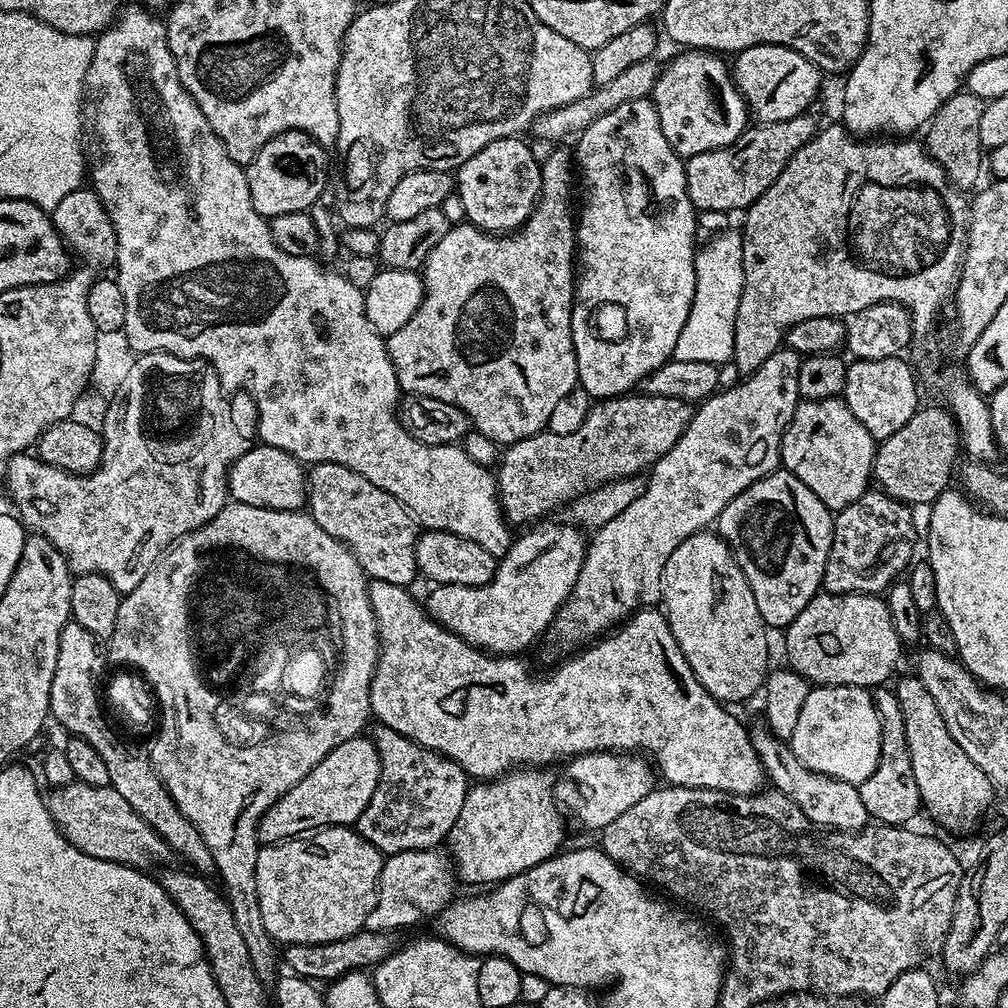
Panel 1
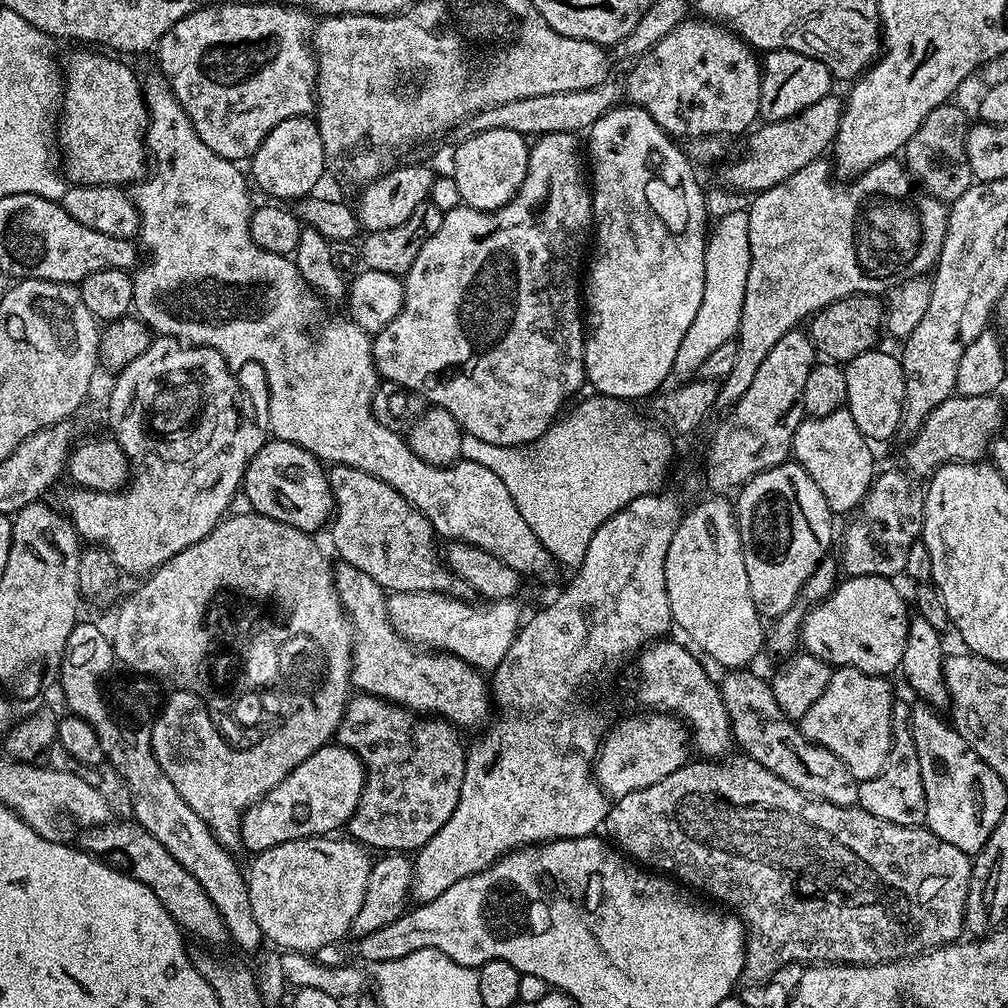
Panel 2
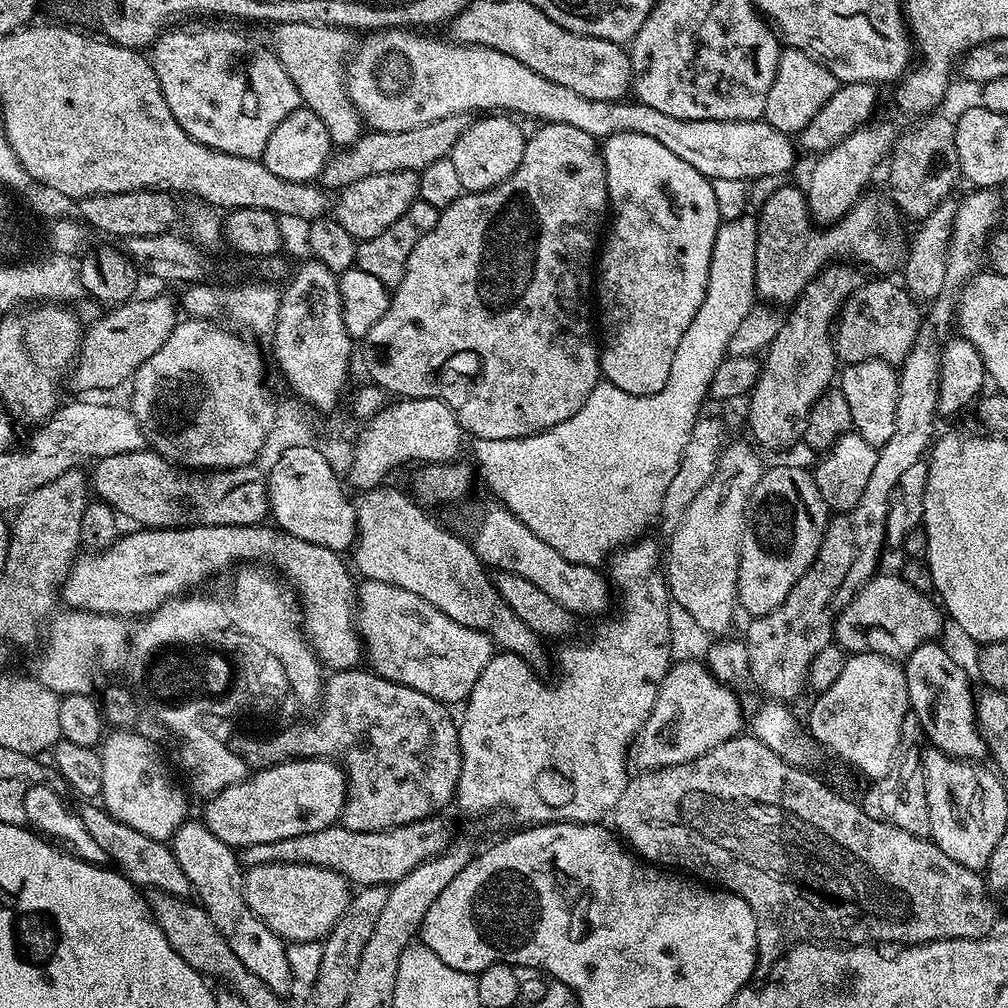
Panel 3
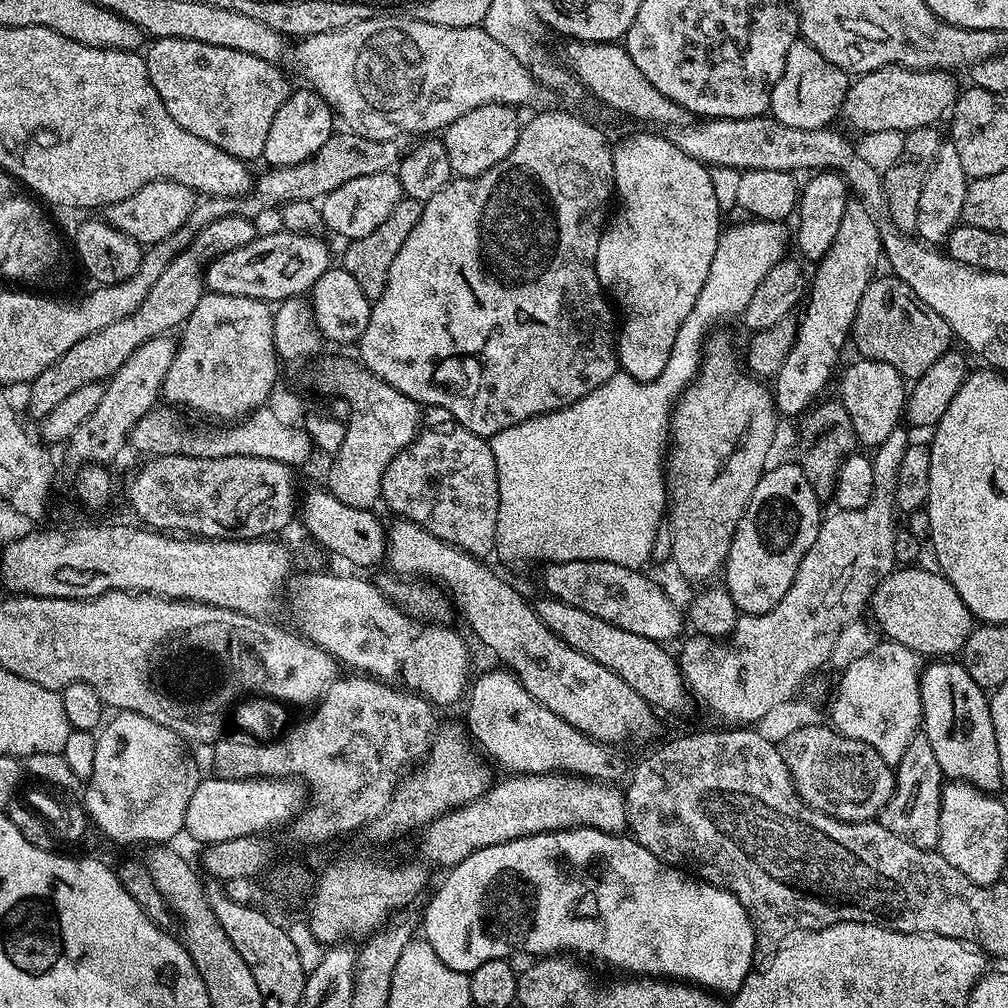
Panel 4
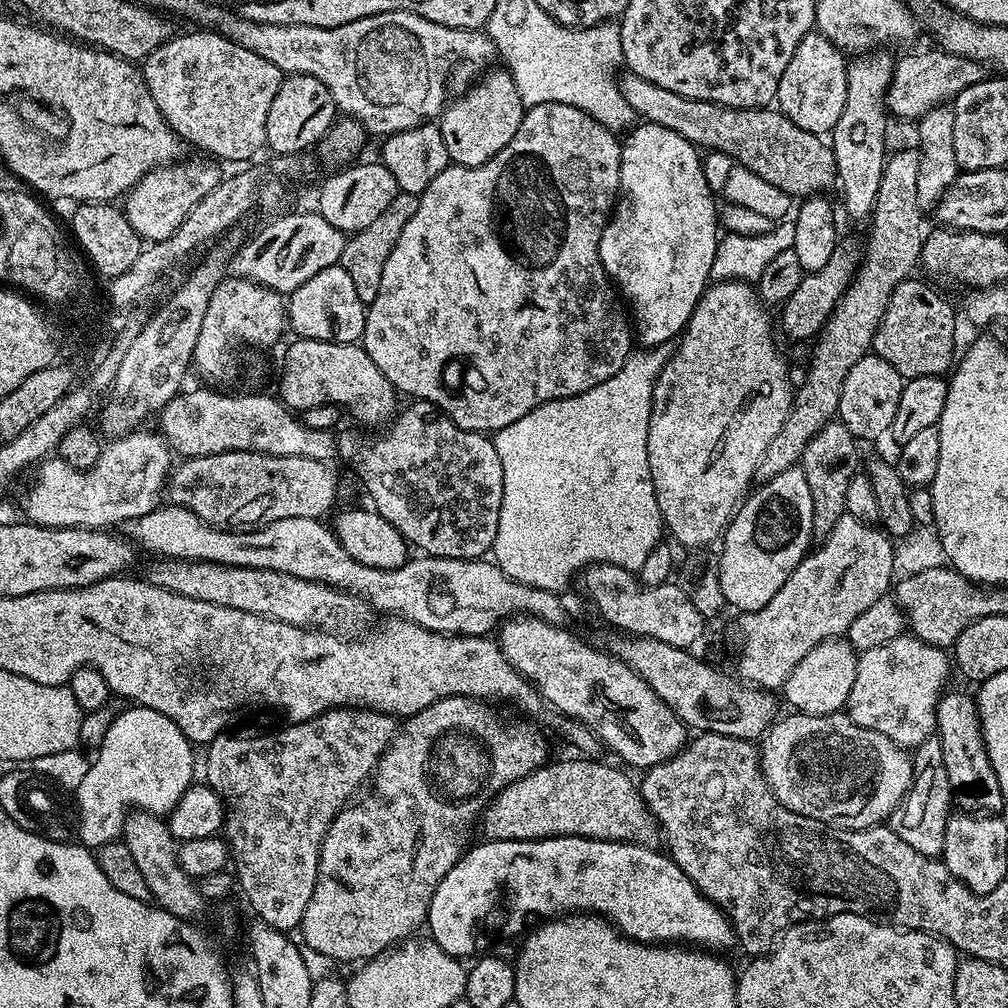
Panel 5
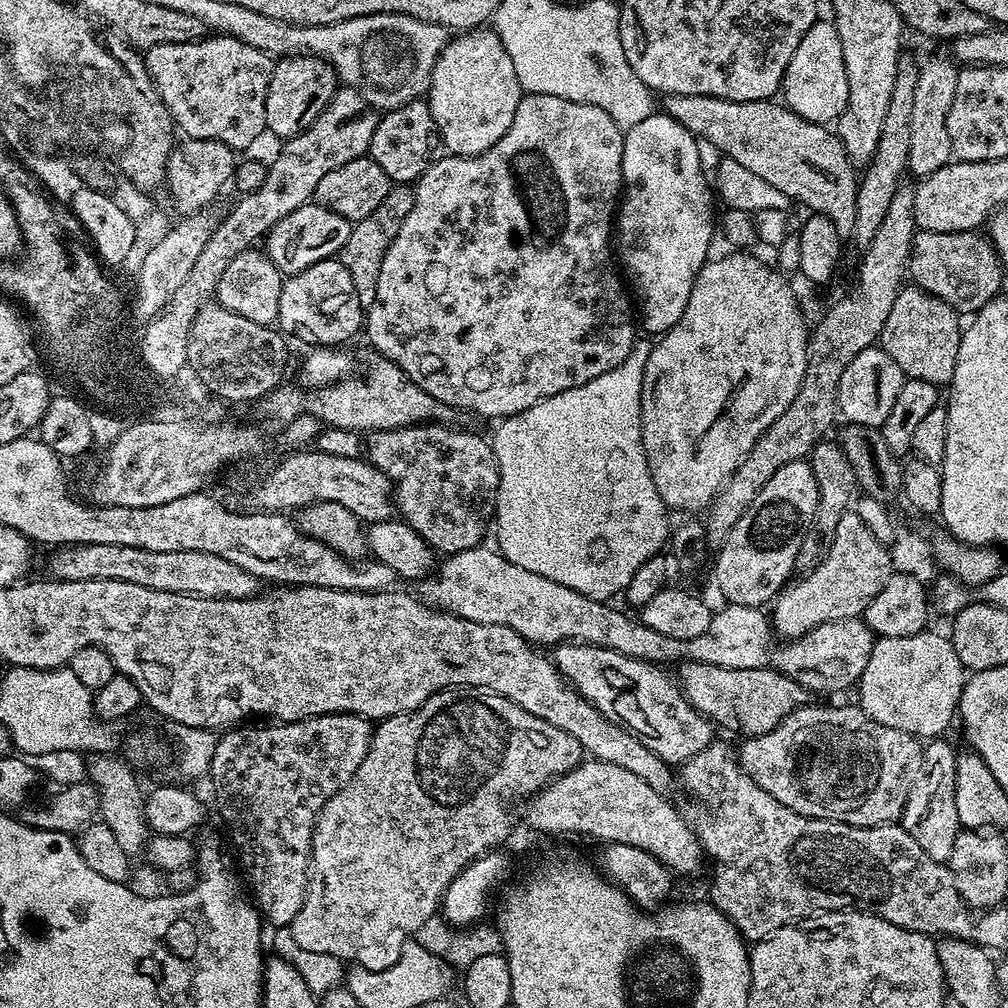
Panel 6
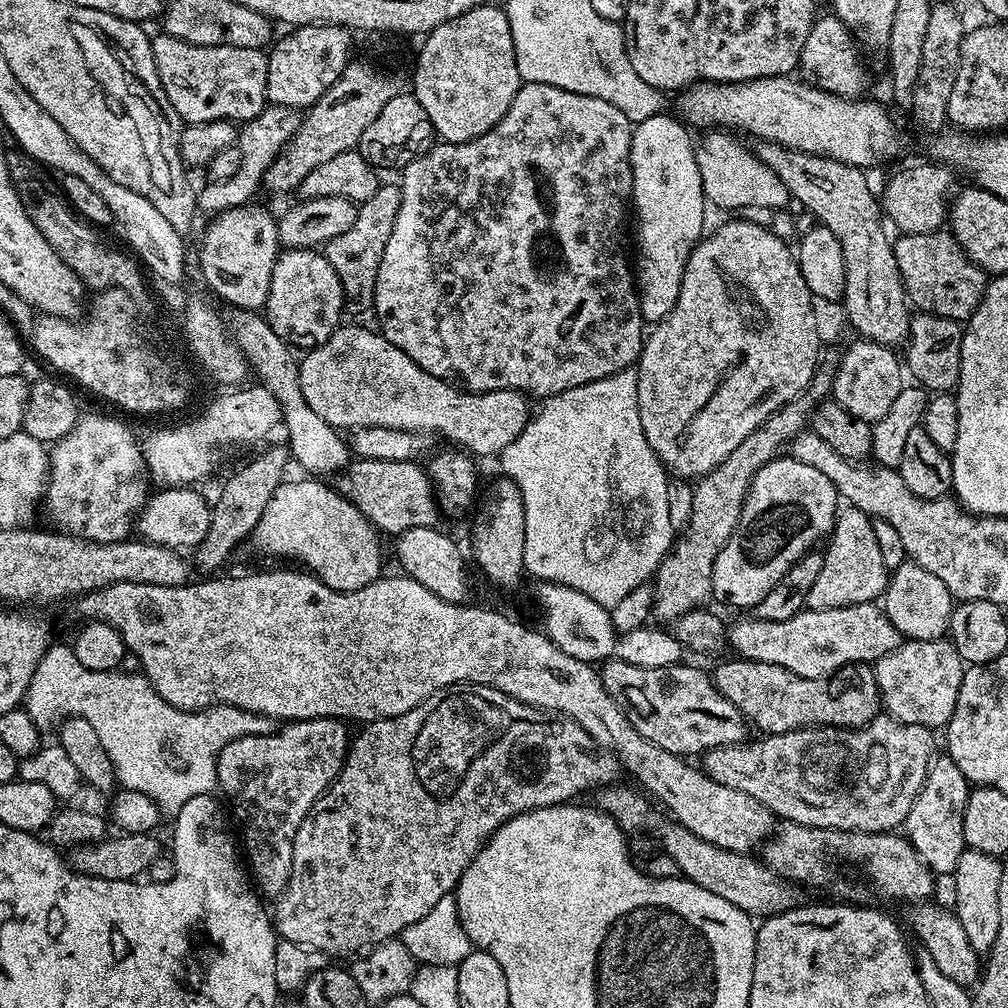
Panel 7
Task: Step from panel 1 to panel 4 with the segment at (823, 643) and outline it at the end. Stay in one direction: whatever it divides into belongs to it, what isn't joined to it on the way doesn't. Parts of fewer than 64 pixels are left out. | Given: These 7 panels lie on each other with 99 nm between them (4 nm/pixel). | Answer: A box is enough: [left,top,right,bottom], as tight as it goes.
[870,566,974,658]

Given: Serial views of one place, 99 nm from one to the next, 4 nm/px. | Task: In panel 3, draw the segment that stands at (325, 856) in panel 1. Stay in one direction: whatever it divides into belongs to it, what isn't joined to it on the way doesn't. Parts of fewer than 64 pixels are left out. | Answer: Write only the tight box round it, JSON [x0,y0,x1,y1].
[243,863,352,942]

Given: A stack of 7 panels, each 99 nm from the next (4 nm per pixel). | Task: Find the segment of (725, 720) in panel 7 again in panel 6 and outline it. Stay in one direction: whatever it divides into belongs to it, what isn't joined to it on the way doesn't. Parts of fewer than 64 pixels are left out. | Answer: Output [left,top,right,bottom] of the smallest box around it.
[554,642,713,765]

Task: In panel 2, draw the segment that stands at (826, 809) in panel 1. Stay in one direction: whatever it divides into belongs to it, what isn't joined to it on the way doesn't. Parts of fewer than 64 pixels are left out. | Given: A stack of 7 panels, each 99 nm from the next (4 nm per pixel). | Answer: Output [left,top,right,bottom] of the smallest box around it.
[719,668,860,808]

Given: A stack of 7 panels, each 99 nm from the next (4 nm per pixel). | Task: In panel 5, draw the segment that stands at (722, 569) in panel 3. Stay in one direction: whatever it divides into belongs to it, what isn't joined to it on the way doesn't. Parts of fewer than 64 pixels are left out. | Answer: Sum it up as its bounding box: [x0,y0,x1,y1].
[646,278,794,548]

